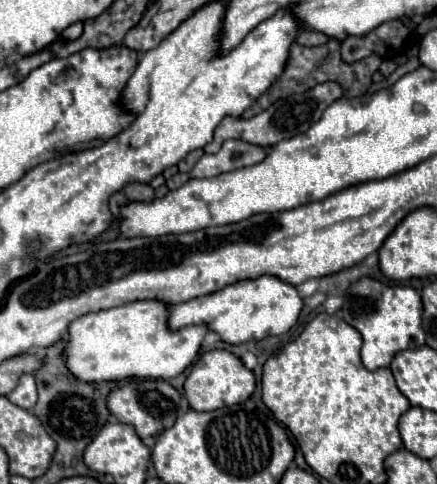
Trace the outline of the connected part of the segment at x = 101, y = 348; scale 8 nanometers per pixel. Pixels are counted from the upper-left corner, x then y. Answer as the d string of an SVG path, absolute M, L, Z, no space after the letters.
M160 300L128 302L124 306L84 314L70 328L66 348L68 370L86 382L126 380L126 378L164 378L182 374L196 358L208 326L194 324L180 330L168 326L170 306Z

